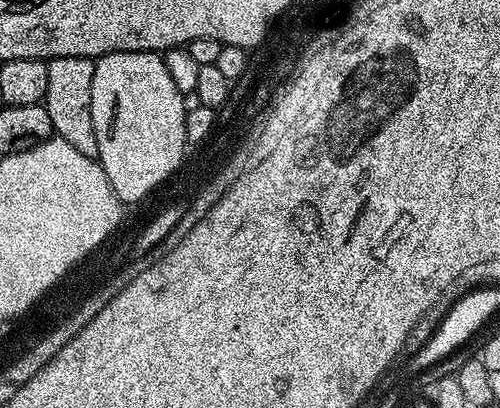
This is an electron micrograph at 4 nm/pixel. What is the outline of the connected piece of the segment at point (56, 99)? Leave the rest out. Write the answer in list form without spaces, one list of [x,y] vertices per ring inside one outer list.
[[[58,57],[47,60],[46,93],[42,100],[46,113],[50,113],[50,125],[55,138],[74,145],[82,157],[96,159],[98,137],[94,137],[94,117],[90,117],[90,85],[94,85],[93,60],[86,57]]]

